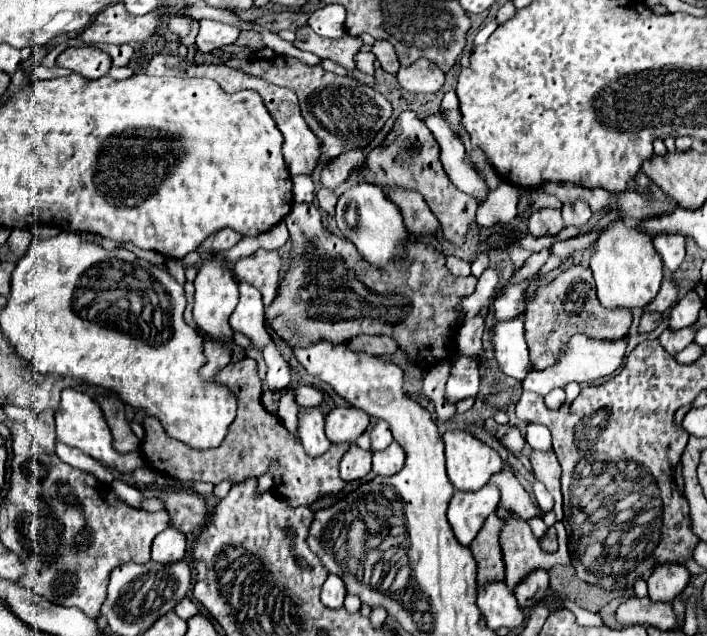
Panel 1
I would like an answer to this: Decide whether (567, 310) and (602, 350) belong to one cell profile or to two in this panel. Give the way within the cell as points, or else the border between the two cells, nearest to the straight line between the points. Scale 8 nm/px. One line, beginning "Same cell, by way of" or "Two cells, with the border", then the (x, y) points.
Two cells, with the border (532, 369), (541, 371), (557, 364), (562, 351), (568, 347), (571, 338), (577, 334), (586, 334), (589, 338), (611, 342), (627, 339)

